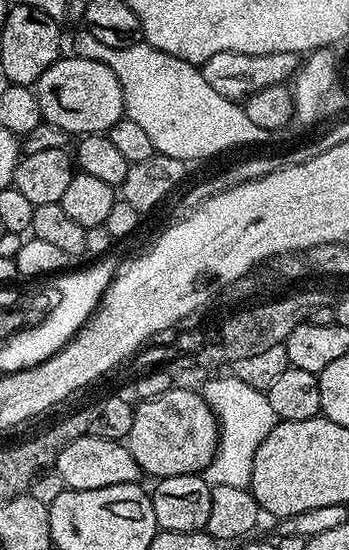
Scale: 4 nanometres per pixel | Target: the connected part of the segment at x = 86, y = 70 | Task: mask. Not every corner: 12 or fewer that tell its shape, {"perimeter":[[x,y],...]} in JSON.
{"perimeter":[[57,59],[34,84],[43,122],[69,137],[125,118],[102,61]]}

